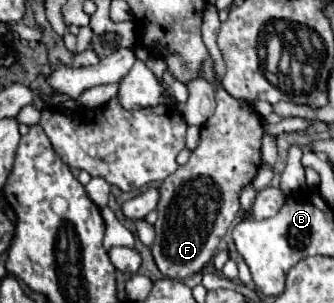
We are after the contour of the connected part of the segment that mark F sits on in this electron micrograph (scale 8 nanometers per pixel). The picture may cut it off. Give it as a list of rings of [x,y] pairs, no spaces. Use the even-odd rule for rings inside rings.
[[[224,89],[216,91],[216,111],[200,129],[200,143],[192,151],[190,161],[178,167],[170,177],[160,185],[160,203],[158,203],[158,221],[154,223],[156,241],[150,247],[156,265],[160,265],[162,275],[168,279],[186,279],[200,269],[204,269],[218,251],[220,241],[228,233],[228,227],[238,217],[240,211],[240,193],[252,183],[260,167],[260,149],[262,149],[262,125],[260,115],[244,99],[234,99]]]

